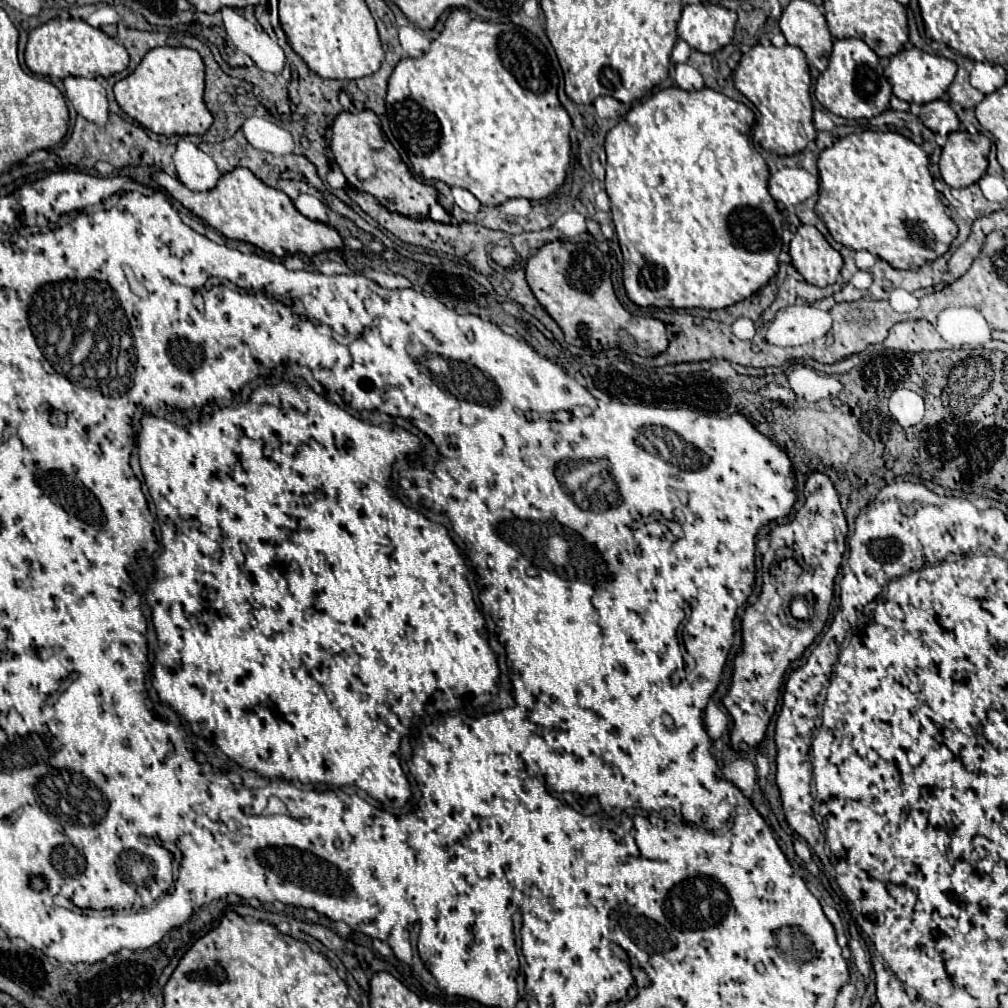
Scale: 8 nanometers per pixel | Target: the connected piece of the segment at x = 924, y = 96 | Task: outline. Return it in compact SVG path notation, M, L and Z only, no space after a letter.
M907 47L889 59L889 65L885 67L885 77L891 83L895 97L907 103L923 105L939 99L947 91L947 87L955 77L955 71L957 71L957 65L951 59L929 55L917 47Z

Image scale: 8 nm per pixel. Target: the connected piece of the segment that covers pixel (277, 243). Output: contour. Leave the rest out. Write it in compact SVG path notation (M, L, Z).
M237 167L229 173L225 173L219 179L219 185L205 193L187 189L179 179L169 177L163 171L155 173L153 179L163 189L167 189L167 193L171 197L175 197L183 207L187 207L197 217L205 219L211 227L221 231L225 237L251 243L251 245L255 245L267 253L273 253L277 257L291 257L291 255L313 257L317 253L343 247L343 241L333 227L329 227L325 223L311 221L305 215L301 215L297 211L297 207L293 205L293 201L285 193L265 185L249 169Z

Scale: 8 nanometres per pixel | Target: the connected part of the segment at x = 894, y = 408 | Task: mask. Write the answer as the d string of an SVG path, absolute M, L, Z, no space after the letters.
M897 389L889 397L889 411L901 427L917 425L923 419L923 397L909 389Z

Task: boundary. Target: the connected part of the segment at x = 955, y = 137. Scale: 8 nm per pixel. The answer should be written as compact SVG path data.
M949 133L939 159L939 169L945 183L949 187L967 187L977 183L987 169L989 149L991 141L981 133Z

